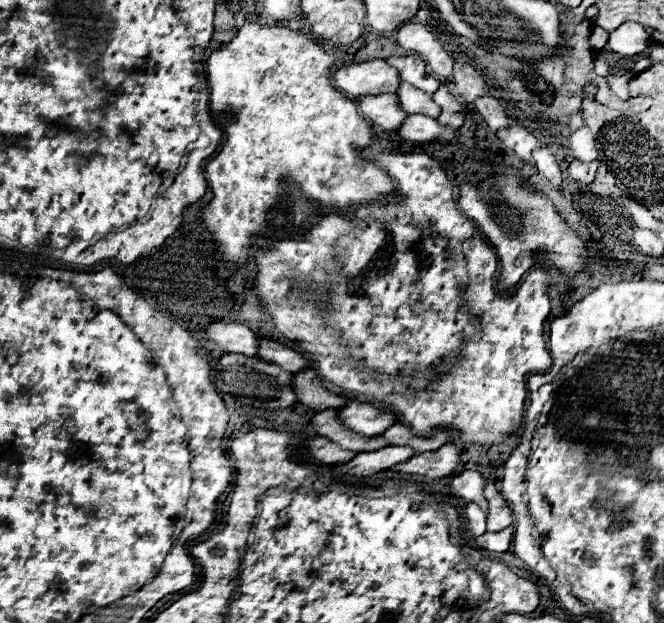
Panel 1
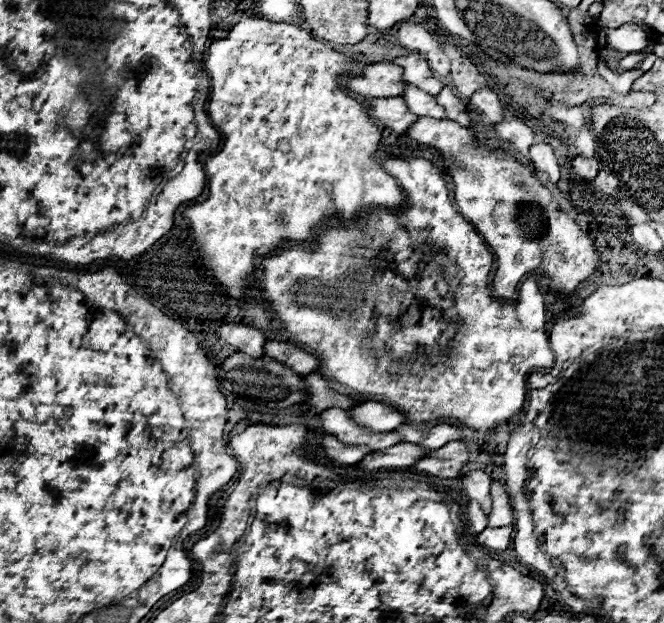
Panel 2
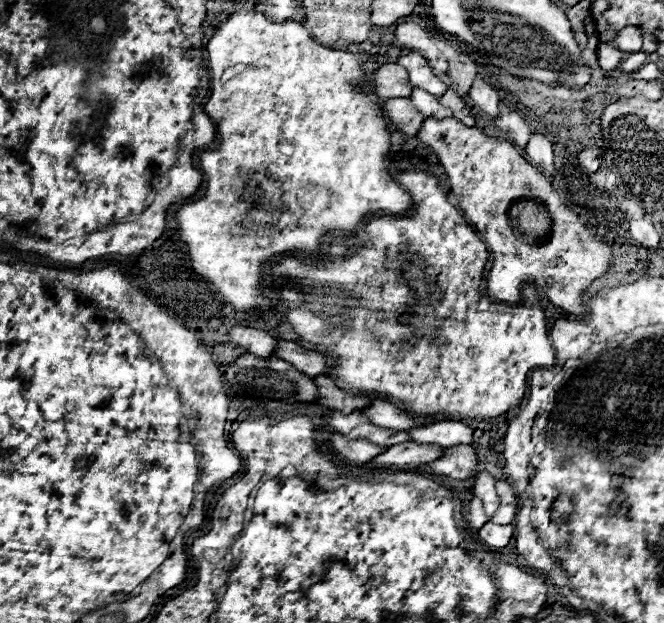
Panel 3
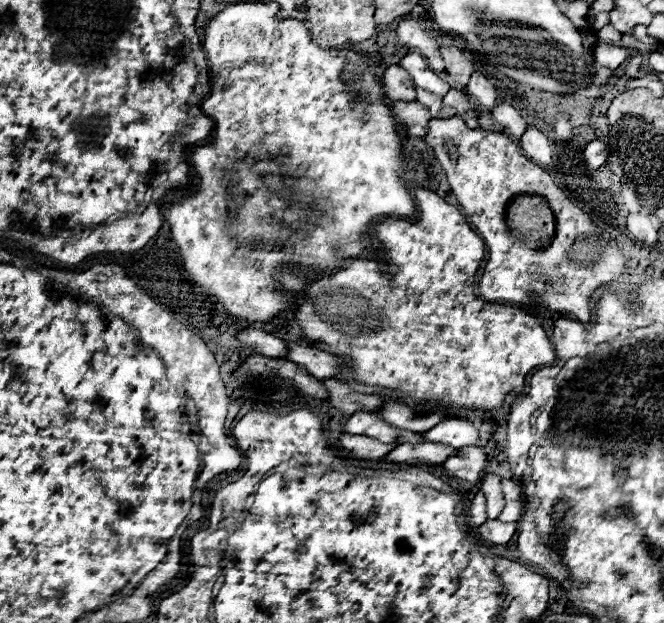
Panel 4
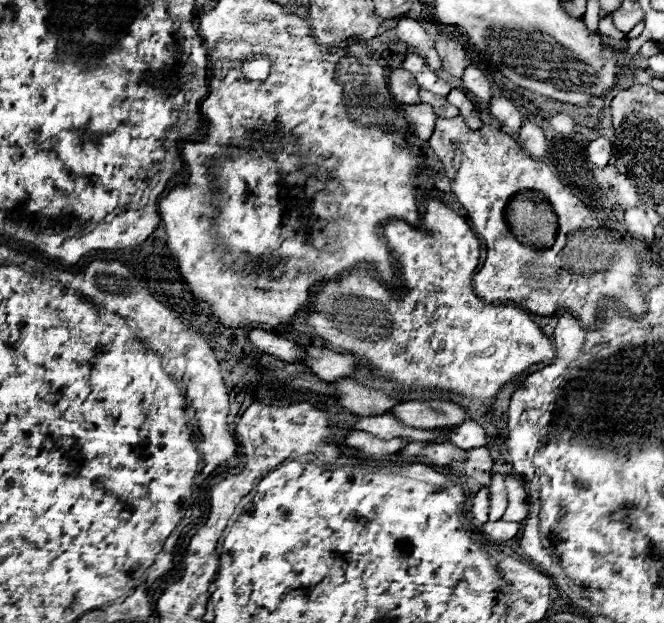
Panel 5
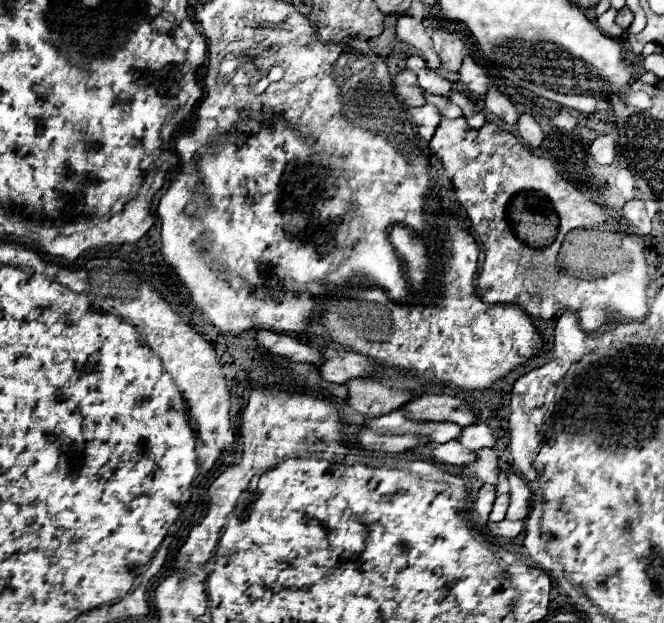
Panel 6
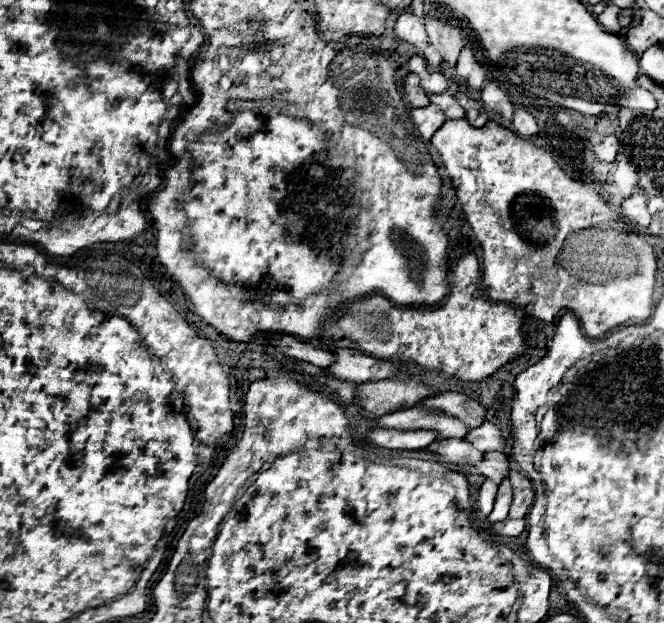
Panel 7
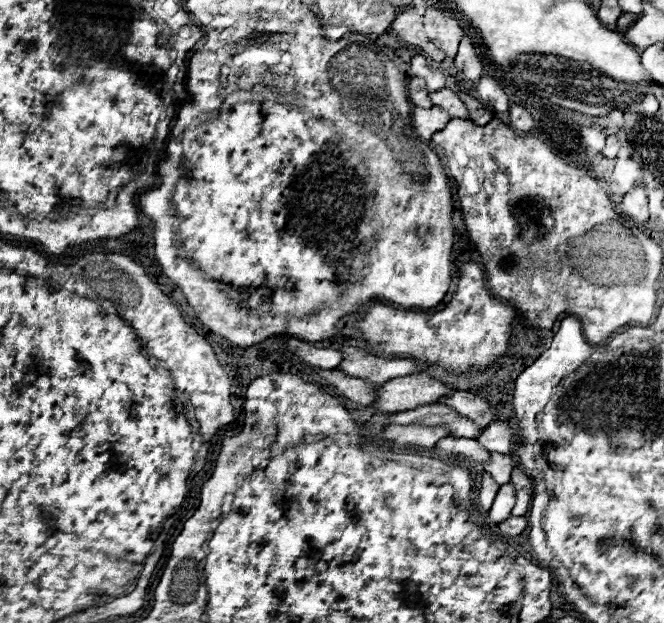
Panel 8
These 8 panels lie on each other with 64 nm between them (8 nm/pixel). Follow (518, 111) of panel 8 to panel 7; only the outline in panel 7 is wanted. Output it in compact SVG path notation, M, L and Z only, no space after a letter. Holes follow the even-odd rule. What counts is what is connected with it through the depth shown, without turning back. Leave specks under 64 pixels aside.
M516 110L514 114L514 130L522 136L522 138L528 138L528 140L534 140L538 136L538 124L536 124L536 118L532 114L528 114L526 110Z

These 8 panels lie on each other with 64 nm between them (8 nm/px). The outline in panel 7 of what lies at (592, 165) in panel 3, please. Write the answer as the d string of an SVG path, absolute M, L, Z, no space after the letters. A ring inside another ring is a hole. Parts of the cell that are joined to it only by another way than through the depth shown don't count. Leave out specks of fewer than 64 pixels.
M616 136L602 138L602 142L594 146L594 152L596 152L598 160L602 160L602 162L614 162L614 158L618 154L618 138Z

